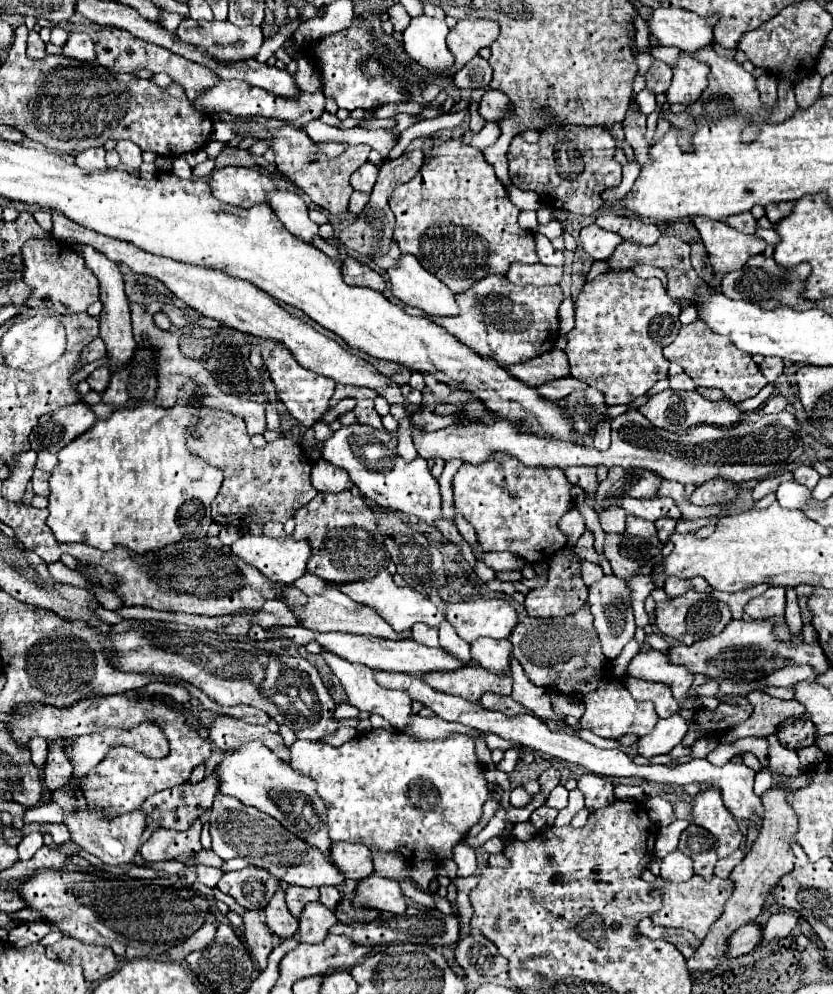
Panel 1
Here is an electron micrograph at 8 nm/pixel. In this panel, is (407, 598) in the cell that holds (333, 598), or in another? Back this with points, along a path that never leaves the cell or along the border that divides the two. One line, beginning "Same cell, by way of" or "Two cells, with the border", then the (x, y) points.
Two cells, with the border (336, 585), (337, 589), (340, 589), (353, 601), (367, 605), (367, 607), (375, 610), (401, 635)

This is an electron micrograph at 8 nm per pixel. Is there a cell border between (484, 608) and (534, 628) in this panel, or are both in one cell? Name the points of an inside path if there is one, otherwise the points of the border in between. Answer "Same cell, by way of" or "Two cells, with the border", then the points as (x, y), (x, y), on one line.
Two cells, with the border (509, 638), (511, 636), (512, 630), (515, 628), (515, 625), (517, 625), (518, 621)

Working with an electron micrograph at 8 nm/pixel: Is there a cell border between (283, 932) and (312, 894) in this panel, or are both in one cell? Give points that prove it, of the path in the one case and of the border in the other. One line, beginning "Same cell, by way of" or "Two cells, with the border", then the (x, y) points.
Two cells, with the border (286, 886), (285, 893), (287, 907), (289, 908), (289, 911), (291, 911), (291, 913), (298, 918)

